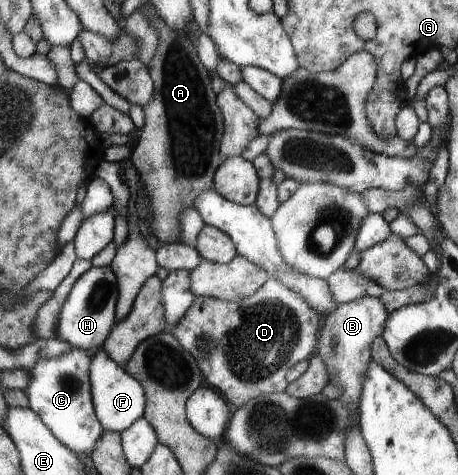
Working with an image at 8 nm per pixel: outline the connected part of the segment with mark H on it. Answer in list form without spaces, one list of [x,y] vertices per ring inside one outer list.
[[[92,267],[74,285],[66,299],[57,326],[57,340],[70,343],[74,348],[100,349],[115,326],[118,307],[118,277],[111,267]]]

